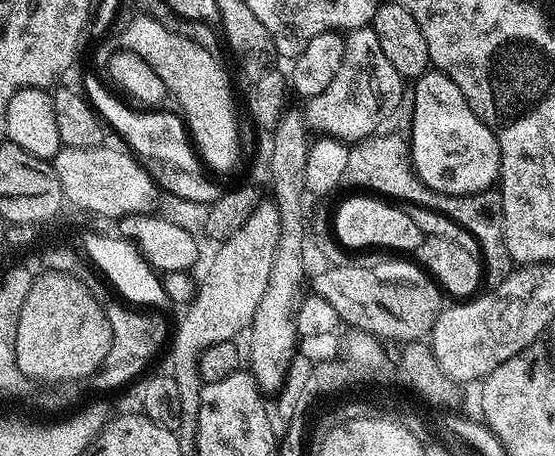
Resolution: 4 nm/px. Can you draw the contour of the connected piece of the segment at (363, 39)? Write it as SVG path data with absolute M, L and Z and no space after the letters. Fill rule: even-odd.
M372 26L360 27L345 35L343 65L335 73L331 85L323 89L314 99L304 104L305 124L310 132L321 137L356 141L374 134L384 119L393 115L393 110L401 103L403 80L395 73L395 65L383 57L379 37L375 37Z

